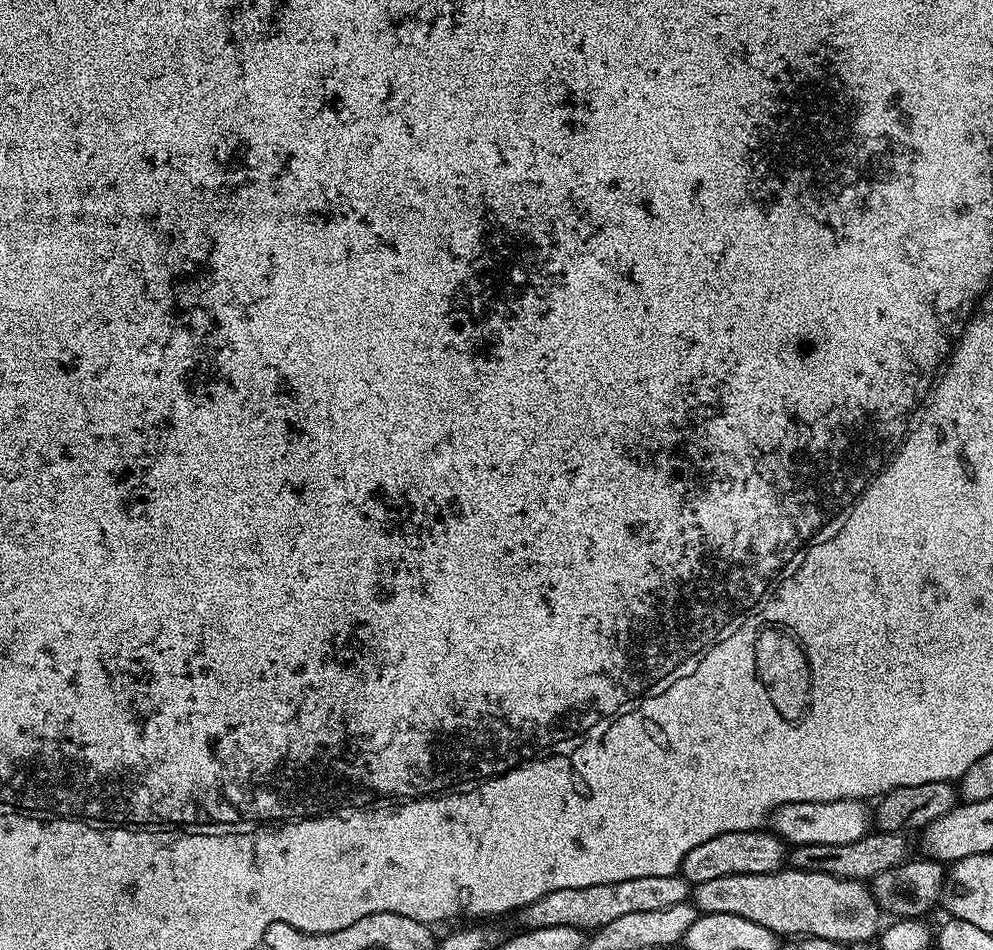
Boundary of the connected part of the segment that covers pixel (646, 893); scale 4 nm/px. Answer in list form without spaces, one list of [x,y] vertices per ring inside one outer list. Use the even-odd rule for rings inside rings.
[[[655,876],[654,878],[626,878],[626,882],[602,882],[602,886],[582,886],[578,890],[554,890],[515,913],[514,919],[521,929],[545,928],[546,926],[574,926],[581,930],[595,930],[606,927],[625,914],[638,914],[649,910],[666,910],[666,906],[678,906],[690,896],[690,885],[683,876]]]

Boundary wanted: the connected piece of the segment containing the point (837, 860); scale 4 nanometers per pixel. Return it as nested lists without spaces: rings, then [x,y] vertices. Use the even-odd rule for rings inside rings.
[[[869,831],[867,836],[858,838],[858,842],[842,842],[841,844],[809,844],[795,845],[787,853],[789,865],[798,870],[806,870],[814,874],[834,874],[834,878],[846,878],[871,882],[882,870],[890,870],[909,859],[908,840],[904,832]]]

